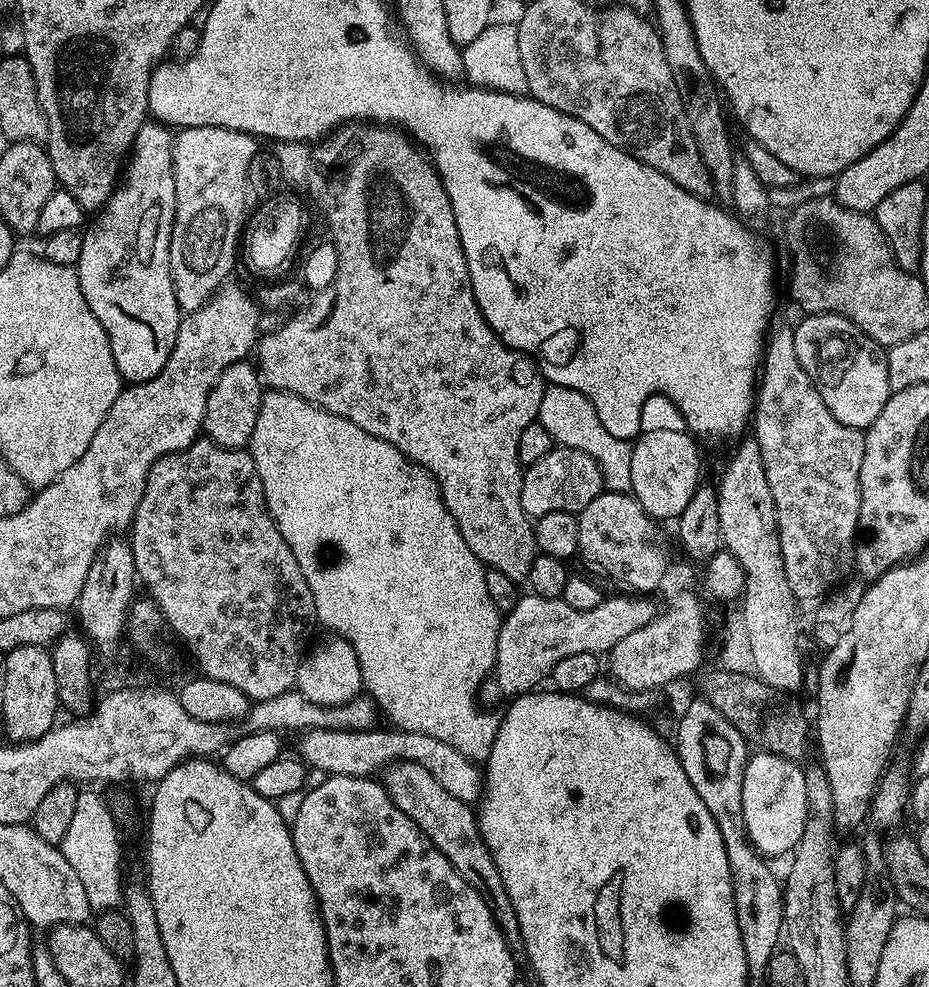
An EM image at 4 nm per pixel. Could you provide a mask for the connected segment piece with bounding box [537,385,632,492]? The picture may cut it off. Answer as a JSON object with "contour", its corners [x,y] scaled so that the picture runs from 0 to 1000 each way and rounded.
{"contour":[[[591,390],[580,411],[578,427],[593,440],[595,447],[608,454],[624,455],[635,460],[646,471],[650,479],[651,493],[658,498],[676,498],[680,495],[678,488],[678,464],[680,450],[662,444],[649,432],[638,408],[624,396],[612,392]]]}

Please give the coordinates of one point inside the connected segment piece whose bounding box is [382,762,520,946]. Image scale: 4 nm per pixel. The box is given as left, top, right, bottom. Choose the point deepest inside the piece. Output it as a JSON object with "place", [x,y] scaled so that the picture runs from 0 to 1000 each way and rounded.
{"place":[481,834]}

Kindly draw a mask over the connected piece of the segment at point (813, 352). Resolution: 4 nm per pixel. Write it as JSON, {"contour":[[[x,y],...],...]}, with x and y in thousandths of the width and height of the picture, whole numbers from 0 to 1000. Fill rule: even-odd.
{"contour":[[[870,318],[864,323],[853,338],[863,375],[868,375],[885,407],[889,407],[902,428],[933,436],[941,424],[949,419],[949,411],[954,411],[958,400],[953,354],[905,320]]]}

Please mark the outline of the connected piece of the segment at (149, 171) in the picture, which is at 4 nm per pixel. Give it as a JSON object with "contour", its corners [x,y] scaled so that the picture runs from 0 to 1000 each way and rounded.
{"contour":[[[157,124],[151,129],[146,142],[140,151],[140,157],[137,159],[136,169],[132,171],[131,181],[128,183],[127,189],[122,194],[119,201],[116,202],[116,206],[112,208],[110,214],[104,218],[109,219],[100,225],[99,232],[94,232],[90,235],[90,244],[88,245],[88,257],[86,258],[84,268],[86,293],[97,310],[97,314],[101,318],[101,322],[105,322],[105,326],[114,334],[116,345],[121,352],[121,362],[125,368],[125,376],[138,387],[164,385],[177,374],[189,350],[189,339],[194,333],[196,323],[196,313],[189,304],[189,288],[185,284],[184,272],[184,237],[185,228],[188,225],[188,182],[185,175],[186,141],[186,135],[171,124]]]}

